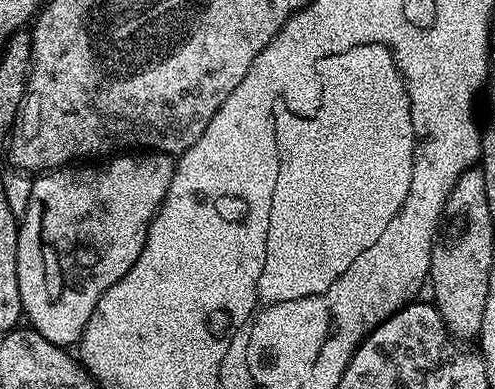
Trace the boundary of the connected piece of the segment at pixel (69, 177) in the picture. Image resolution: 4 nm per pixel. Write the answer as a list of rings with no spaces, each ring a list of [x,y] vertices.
[[[120,153],[101,163],[101,167],[68,165],[33,178],[30,201],[18,223],[18,293],[22,293],[23,318],[46,341],[65,349],[79,344],[102,293],[138,261],[152,218],[168,192],[174,159],[167,153]]]

